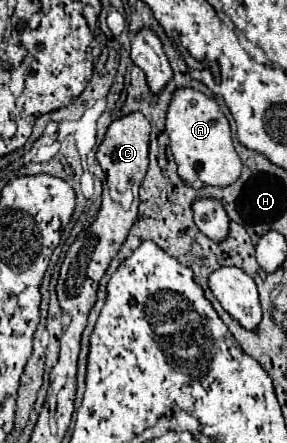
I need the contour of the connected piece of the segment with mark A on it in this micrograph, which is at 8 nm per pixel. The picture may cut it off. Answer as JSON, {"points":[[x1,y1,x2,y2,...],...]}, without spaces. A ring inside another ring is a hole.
{"points":[[178,88,178,92,172,94,166,112,166,132,170,136,170,148,178,162,178,174,182,180,188,184,202,180,210,186,228,186,238,180,242,162,232,144,230,122,214,98,194,88]]}

